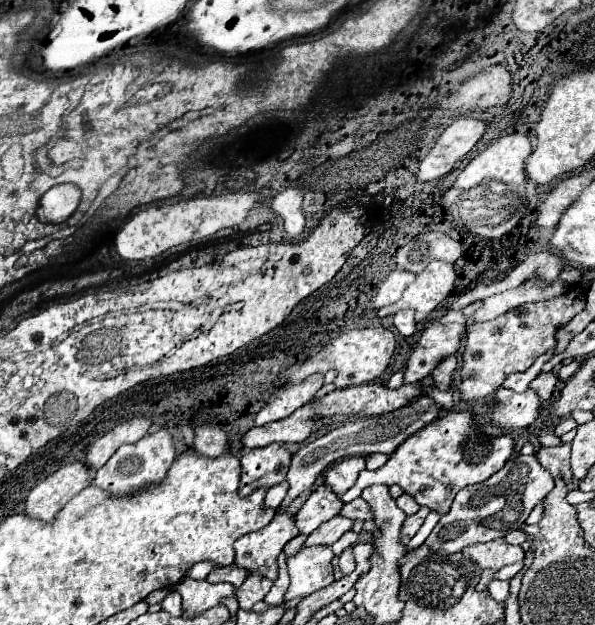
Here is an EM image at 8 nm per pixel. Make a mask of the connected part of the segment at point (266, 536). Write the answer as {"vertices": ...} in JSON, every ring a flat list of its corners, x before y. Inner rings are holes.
{"vertices":[[288,513,276,515,264,529,244,535,234,543,238,567,248,573,258,573,270,581,278,577,276,559,282,553,284,545,298,535,294,517]]}

